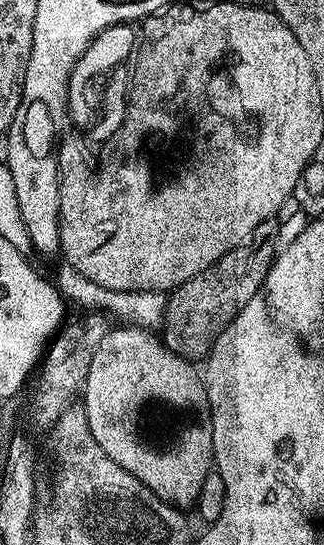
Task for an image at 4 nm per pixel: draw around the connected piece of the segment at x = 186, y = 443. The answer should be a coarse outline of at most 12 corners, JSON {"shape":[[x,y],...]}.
{"shape":[[145,327],[103,335],[95,443],[160,501],[214,468],[204,380]]}

